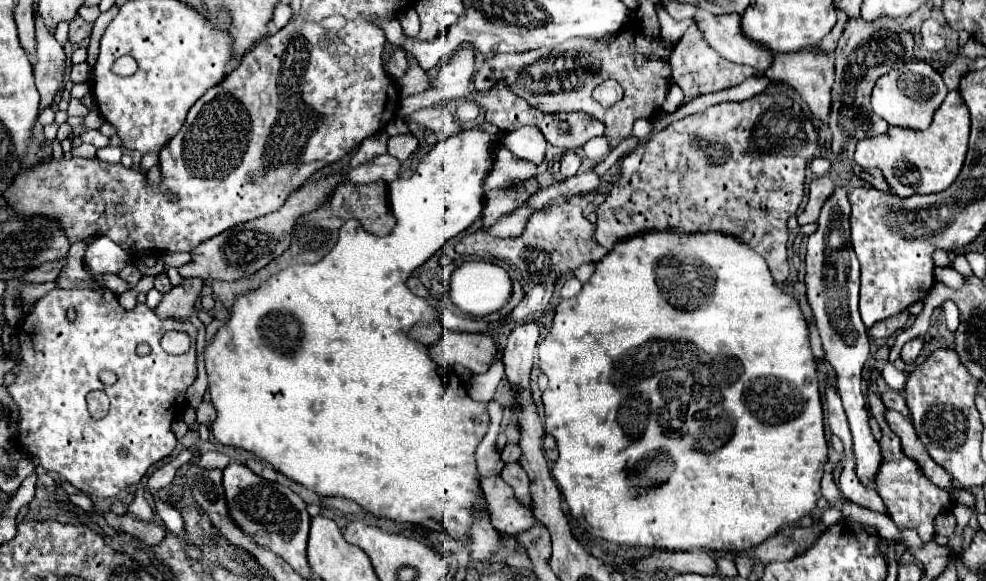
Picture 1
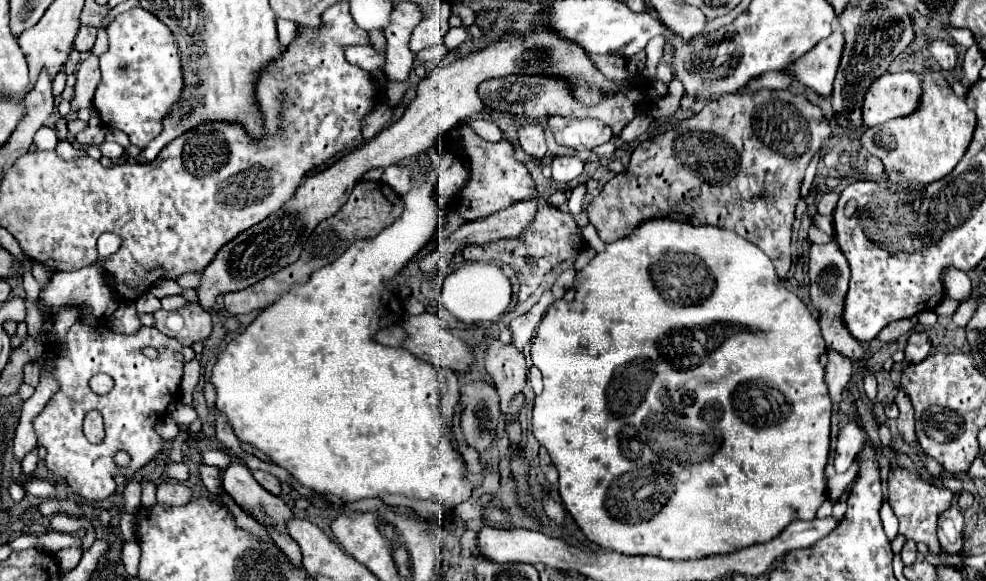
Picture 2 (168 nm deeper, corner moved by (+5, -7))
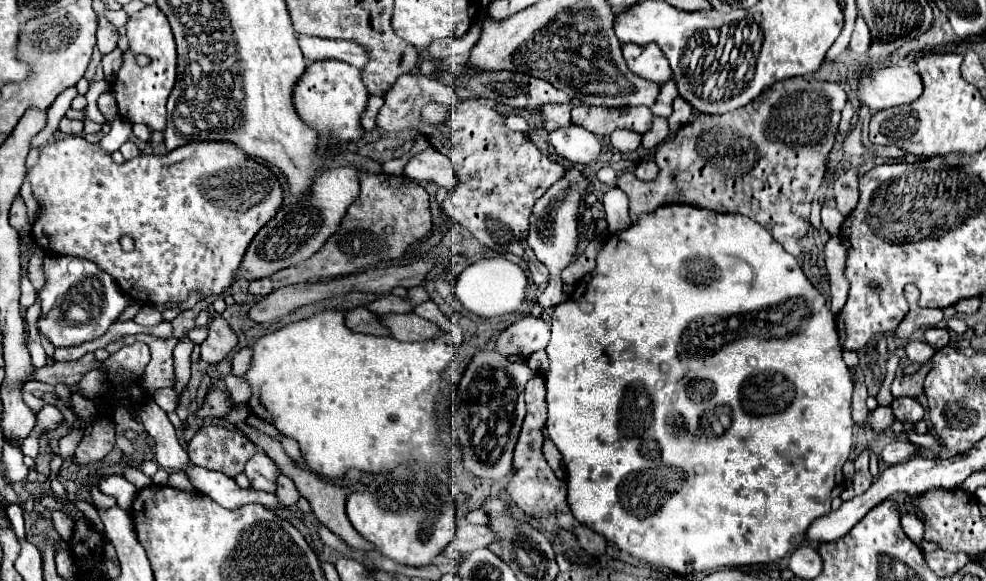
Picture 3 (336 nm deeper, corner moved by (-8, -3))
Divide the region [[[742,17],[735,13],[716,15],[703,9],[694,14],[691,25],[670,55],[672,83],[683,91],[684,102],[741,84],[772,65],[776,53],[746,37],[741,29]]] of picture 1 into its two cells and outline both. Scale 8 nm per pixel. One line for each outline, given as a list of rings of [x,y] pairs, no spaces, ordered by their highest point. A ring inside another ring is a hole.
[[[698,9],[691,21],[696,21],[706,42],[723,58],[761,73],[769,69],[776,53],[746,37],[741,29],[742,17],[735,13],[716,15]]]
[[[692,21],[689,28],[687,28],[679,40],[679,43],[672,47],[670,70],[672,83],[679,86],[680,90],[683,91],[684,102],[689,102],[689,100],[702,96],[702,94],[710,94],[710,92],[731,88],[734,85],[741,84],[747,78],[757,76],[758,74],[754,68],[735,64],[719,55],[709,45],[709,42],[706,42],[706,38],[703,37],[696,21]]]

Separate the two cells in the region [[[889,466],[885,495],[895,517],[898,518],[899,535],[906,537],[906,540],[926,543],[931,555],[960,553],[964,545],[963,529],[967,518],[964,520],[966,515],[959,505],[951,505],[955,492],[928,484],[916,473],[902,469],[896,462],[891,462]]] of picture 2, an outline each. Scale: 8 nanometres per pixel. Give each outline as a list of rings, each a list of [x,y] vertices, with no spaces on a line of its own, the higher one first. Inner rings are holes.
[[[891,462],[889,466],[890,472],[885,484],[885,495],[895,517],[898,518],[899,535],[906,537],[906,540],[912,539],[917,543],[926,543],[931,555],[938,554],[940,552],[937,536],[938,517],[940,513],[951,507],[955,492],[928,484],[916,473],[902,469],[896,462]]]
[[[951,505],[940,513],[937,521],[937,536],[940,545],[940,554],[957,555],[964,545],[963,529],[967,518],[959,505]]]

